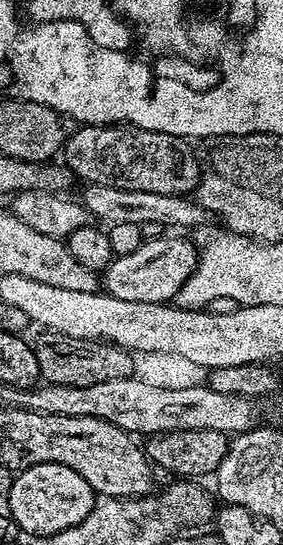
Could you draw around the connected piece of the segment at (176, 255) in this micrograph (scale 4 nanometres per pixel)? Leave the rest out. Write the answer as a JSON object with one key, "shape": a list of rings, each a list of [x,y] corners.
{"shape":[[[189,236],[170,237],[143,241],[132,255],[115,257],[104,271],[104,289],[116,299],[128,299],[132,303],[170,303],[175,300],[184,283],[194,274],[200,256],[199,246],[189,241]]]}

